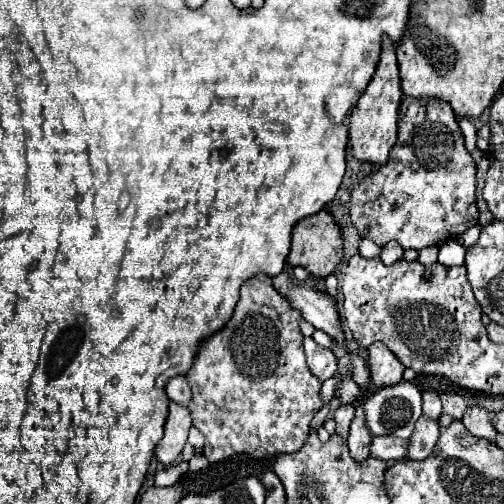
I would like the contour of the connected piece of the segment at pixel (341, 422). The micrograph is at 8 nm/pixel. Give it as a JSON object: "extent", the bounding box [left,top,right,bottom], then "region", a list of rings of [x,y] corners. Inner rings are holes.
{"extent":[334,406,354,436],"region":[[[338,406],[334,412],[334,420],[336,420],[336,434],[340,436],[348,436],[348,428],[350,422],[354,418],[354,406]]]}

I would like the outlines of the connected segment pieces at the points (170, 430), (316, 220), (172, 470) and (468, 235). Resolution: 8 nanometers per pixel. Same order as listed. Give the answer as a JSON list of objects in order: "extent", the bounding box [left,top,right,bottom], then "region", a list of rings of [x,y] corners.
[{"extent":[156,402,192,466],"region":[[[170,402],[170,414],[164,426],[164,438],[160,440],[158,448],[156,448],[156,458],[158,462],[162,462],[164,466],[170,466],[182,452],[186,438],[188,438],[188,430],[192,426],[192,418],[186,406],[180,406],[176,402]]]},{"extent":[286,210,342,278],"region":[[[320,210],[314,216],[302,218],[294,230],[292,230],[292,248],[286,258],[290,266],[302,266],[306,268],[314,278],[326,278],[328,274],[334,272],[334,268],[342,260],[342,234],[334,218],[330,216],[328,210]]]},{"extent":[154,462,188,486],"region":[[[180,462],[176,466],[170,466],[170,468],[164,468],[160,470],[156,476],[154,476],[154,484],[158,486],[172,486],[180,480],[180,476],[188,470],[188,462]]]},{"extent":[457,224,482,248],"region":[[[476,224],[476,226],[472,226],[472,228],[469,228],[464,234],[462,234],[457,239],[457,242],[463,245],[465,248],[469,248],[473,246],[479,238],[481,229],[482,226],[480,226],[480,224]]]}]

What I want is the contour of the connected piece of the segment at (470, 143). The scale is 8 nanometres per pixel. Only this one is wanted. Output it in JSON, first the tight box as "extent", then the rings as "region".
{"extent":[458,120,476,154],"region":[[[458,120],[460,128],[462,128],[462,134],[466,138],[466,150],[472,154],[472,150],[476,148],[476,128],[472,126],[470,120]]]}

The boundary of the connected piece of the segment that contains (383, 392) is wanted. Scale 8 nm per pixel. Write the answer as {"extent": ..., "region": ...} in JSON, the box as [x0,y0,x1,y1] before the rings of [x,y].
{"extent":[364,382,422,438],"region":[[[398,382],[396,386],[388,386],[388,388],[380,388],[376,390],[366,402],[364,402],[364,410],[366,410],[366,422],[368,428],[372,430],[374,436],[380,434],[390,434],[390,436],[398,436],[398,438],[410,438],[416,420],[422,416],[422,392],[414,382]]]}

